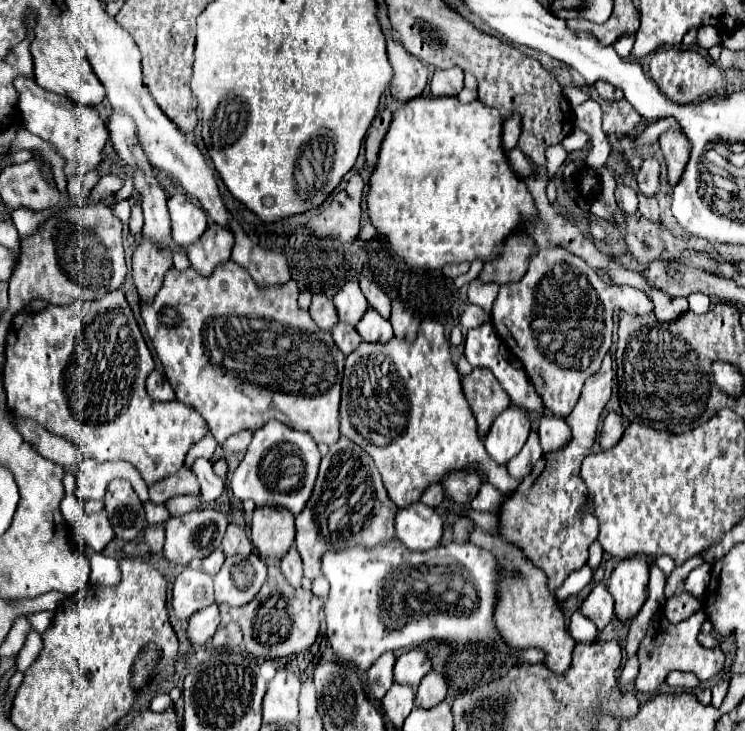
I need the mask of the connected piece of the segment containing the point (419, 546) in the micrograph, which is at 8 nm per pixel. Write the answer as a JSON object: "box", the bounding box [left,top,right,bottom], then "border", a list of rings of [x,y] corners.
{"box":[394,503,442,551],"border":[[[412,503],[394,515],[396,537],[410,551],[428,551],[442,539],[440,515],[424,503]]]}

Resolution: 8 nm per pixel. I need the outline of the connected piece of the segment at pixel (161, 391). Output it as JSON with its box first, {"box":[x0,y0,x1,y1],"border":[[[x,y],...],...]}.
{"box":[146,371,174,401],"border":[[[152,371],[146,379],[146,391],[154,401],[172,401],[174,391],[168,383],[168,379],[160,371]]]}

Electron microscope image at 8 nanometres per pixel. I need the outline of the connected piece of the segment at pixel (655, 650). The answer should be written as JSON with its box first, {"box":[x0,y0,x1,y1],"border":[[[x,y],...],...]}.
{"box":[636,611,724,693],"border":[[[658,611],[654,615],[648,635],[644,637],[644,641],[640,643],[640,649],[638,649],[638,659],[640,659],[640,673],[636,679],[638,691],[642,691],[642,693],[656,691],[664,683],[664,679],[668,677],[670,671],[690,671],[700,681],[708,681],[724,669],[724,653],[720,649],[706,649],[696,639],[704,619],[706,619],[704,611],[698,611],[690,619],[678,623],[678,625],[672,625],[672,623],[666,623],[666,617],[662,615],[662,611]]]}

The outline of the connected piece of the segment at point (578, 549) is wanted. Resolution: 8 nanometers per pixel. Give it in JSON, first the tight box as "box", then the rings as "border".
{"box":[498,355,612,591],"border":[[[606,355],[602,369],[586,379],[582,395],[574,411],[566,417],[572,431],[572,439],[558,451],[546,453],[532,469],[528,477],[518,485],[510,497],[504,499],[498,511],[498,533],[508,543],[520,547],[524,555],[546,573],[548,589],[556,591],[566,577],[586,565],[588,547],[598,539],[598,517],[594,513],[580,515],[588,501],[586,483],[580,477],[580,465],[584,457],[592,453],[596,441],[598,423],[612,393],[612,359]]]}

